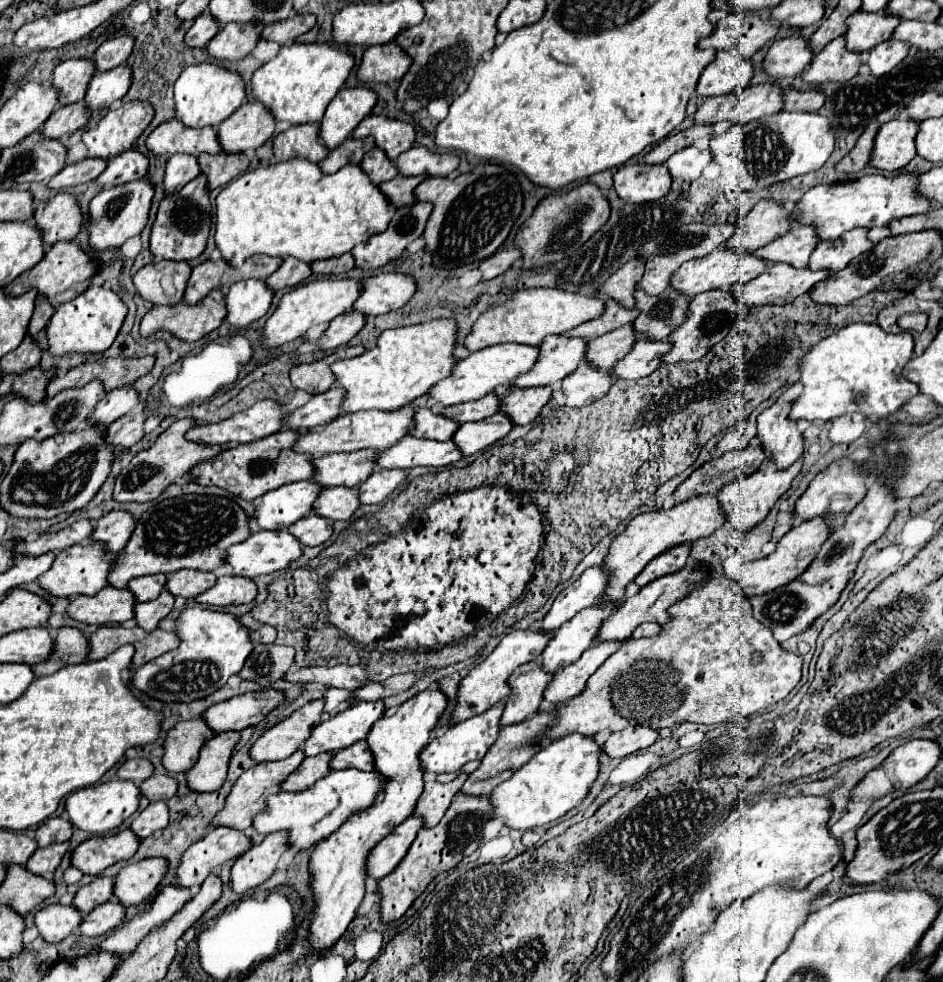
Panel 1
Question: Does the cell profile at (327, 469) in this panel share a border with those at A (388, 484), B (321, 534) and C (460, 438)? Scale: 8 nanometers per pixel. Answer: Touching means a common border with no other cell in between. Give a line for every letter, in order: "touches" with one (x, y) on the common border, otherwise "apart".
A: touches (364, 479)
B: apart
C: apart

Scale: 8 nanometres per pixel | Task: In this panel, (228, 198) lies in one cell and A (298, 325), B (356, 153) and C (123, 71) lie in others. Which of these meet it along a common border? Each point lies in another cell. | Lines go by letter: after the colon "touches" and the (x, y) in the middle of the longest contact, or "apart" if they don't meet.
A: apart
B: touches (336, 170)
C: apart

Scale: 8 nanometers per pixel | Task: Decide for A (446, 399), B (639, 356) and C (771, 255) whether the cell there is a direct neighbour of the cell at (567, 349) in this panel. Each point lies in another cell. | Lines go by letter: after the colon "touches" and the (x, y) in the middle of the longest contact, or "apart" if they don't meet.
A: touches (526, 370)
B: apart
C: apart

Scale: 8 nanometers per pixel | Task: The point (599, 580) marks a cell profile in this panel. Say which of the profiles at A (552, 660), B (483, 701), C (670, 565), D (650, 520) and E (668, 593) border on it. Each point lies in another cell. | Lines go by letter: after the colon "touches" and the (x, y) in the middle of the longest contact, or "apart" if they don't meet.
A: touches (573, 617)
B: touches (542, 631)
C: apart
D: touches (605, 584)
E: apart

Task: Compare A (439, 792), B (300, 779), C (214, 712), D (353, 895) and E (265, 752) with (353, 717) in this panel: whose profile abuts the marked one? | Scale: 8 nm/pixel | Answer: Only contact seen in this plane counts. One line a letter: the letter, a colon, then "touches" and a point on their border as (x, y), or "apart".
A: apart
B: touches (319, 753)
C: apart
D: touches (372, 725)
E: touches (310, 733)

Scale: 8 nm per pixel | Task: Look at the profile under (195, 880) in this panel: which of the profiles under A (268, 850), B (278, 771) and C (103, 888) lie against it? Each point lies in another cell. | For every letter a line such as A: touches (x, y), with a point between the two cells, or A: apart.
A: touches (245, 851)
B: touches (227, 827)
C: apart

